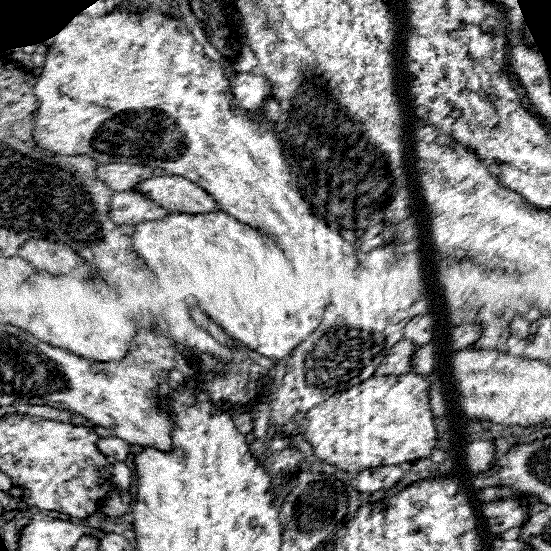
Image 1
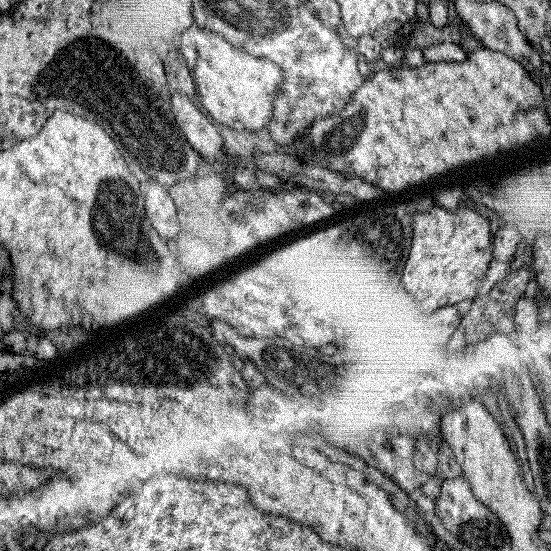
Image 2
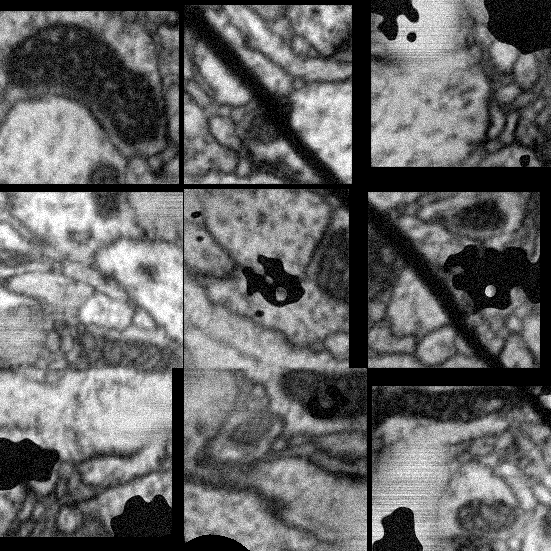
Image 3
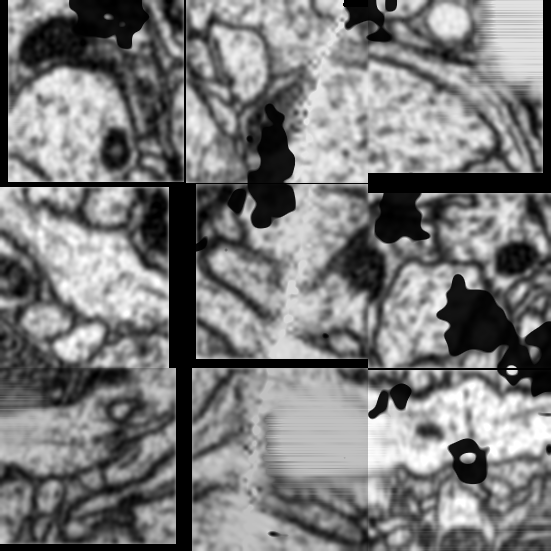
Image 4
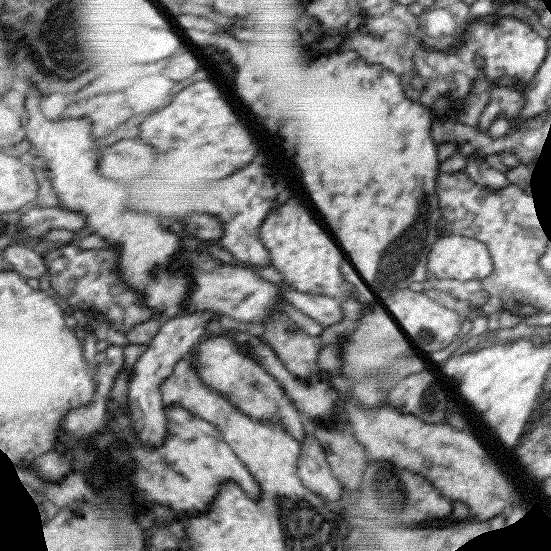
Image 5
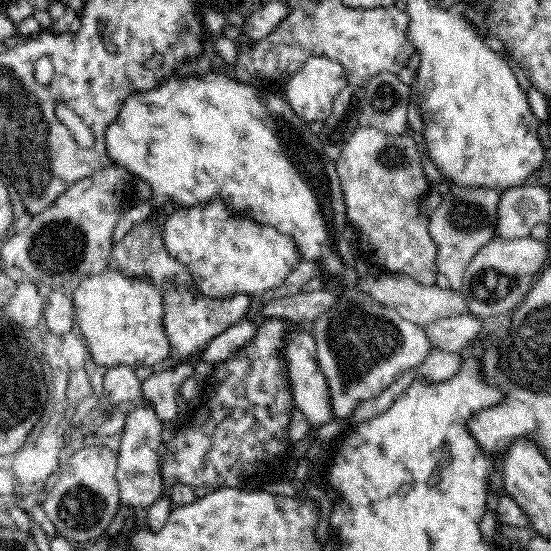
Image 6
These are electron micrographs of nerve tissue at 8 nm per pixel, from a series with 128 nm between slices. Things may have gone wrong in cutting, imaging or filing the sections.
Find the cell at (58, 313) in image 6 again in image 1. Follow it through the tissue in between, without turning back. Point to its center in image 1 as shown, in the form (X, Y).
(370, 480)

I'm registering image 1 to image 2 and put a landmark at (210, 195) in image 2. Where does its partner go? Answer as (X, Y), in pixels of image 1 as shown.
(128, 223)

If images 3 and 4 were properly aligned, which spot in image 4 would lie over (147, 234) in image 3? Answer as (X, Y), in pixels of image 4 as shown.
(122, 244)

